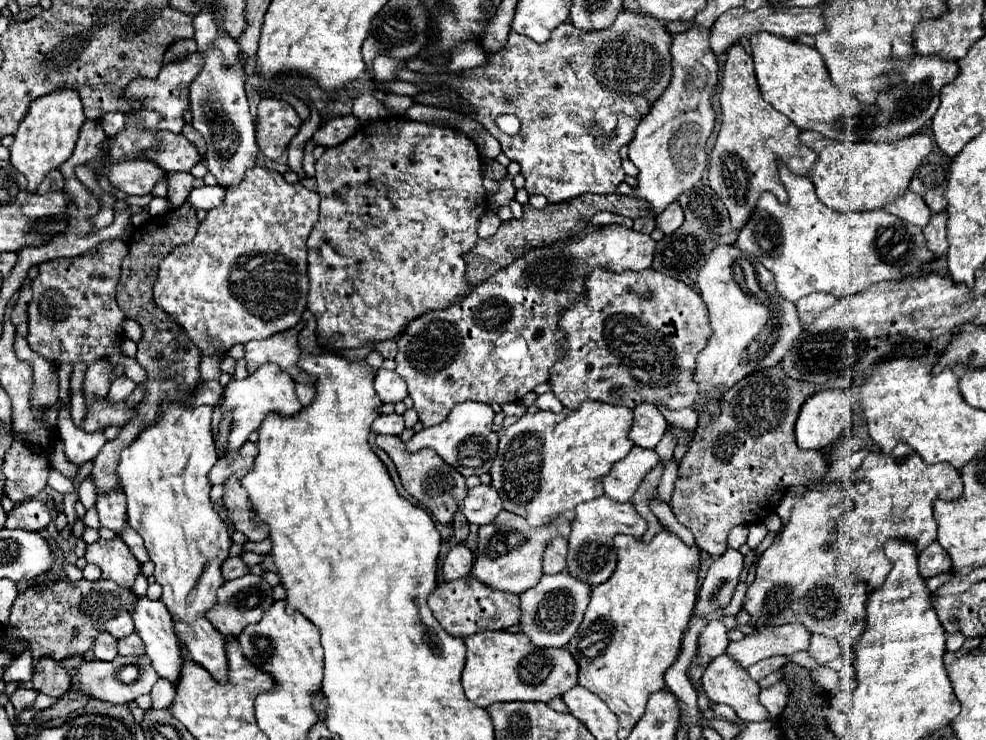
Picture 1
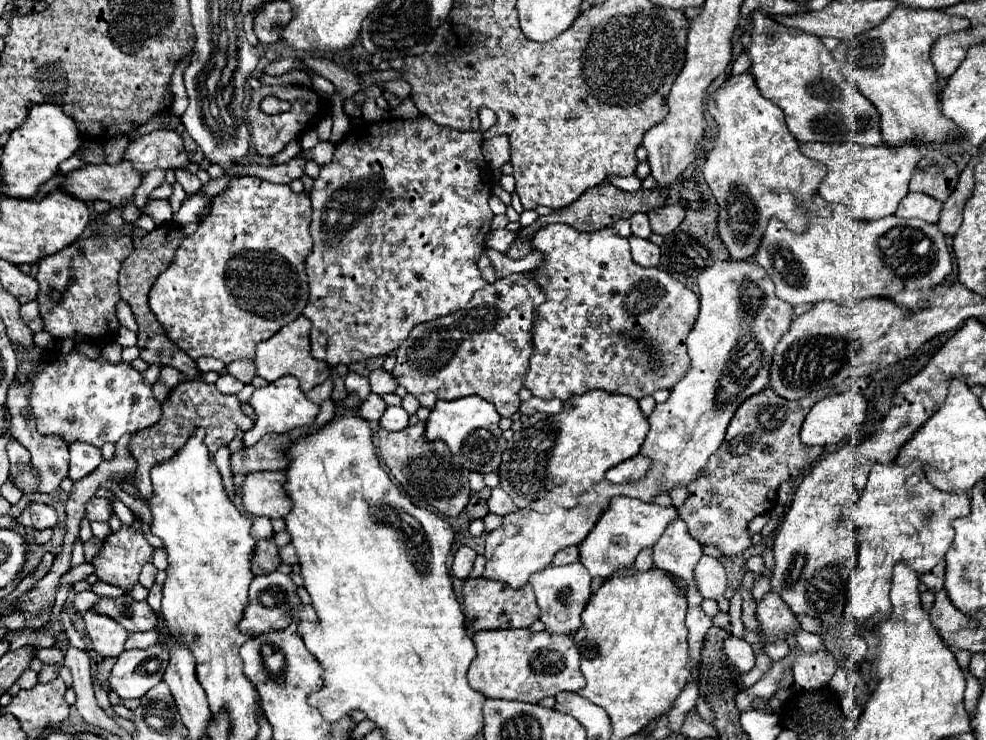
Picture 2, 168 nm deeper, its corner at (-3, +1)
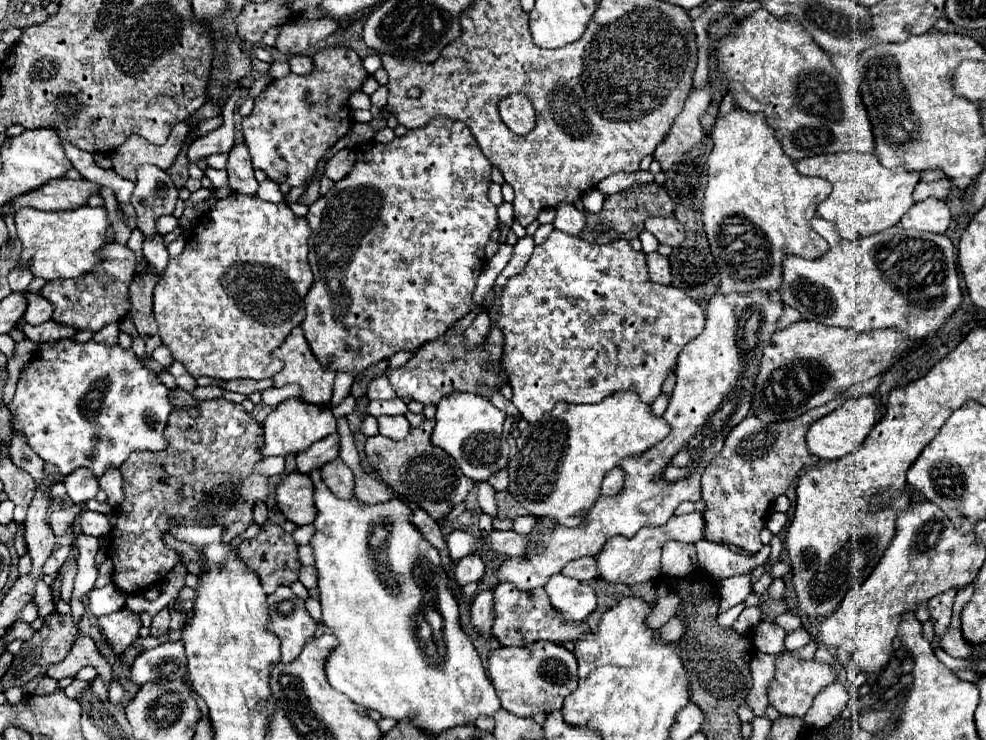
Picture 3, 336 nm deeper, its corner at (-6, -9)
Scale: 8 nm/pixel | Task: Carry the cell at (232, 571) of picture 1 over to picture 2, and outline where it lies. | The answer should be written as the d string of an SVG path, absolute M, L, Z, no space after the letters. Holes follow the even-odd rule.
M261 540L261 542L257 542L255 554L253 554L253 560L251 560L253 574L275 572L279 564L281 564L281 560L279 560L279 548L273 544L273 540Z

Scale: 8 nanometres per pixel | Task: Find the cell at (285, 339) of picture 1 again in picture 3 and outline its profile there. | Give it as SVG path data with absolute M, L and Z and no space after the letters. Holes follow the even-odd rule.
M300 326L292 328L292 332L286 336L284 344L274 350L274 358L284 360L282 372L278 372L274 376L274 386L280 388L280 386L286 386L286 384L298 384L302 388L302 398L306 402L310 402L310 404L322 404L322 402L328 402L332 398L332 384L334 384L336 372L328 370L326 366L322 366L316 360L316 356L312 354L312 350L310 350Z

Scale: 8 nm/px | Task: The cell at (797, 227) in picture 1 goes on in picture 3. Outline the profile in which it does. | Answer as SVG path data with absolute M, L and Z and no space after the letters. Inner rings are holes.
M822 218L812 220L814 232L822 236L822 230L828 230L826 242L830 250L818 260L804 260L800 256L786 256L784 260L784 286L782 286L782 302L796 308L806 320L814 320L826 326L840 326L852 328L858 332L870 332L876 328L898 328L912 344L920 344L932 334L936 334L946 320L960 308L962 304L962 290L958 284L958 270L956 270L956 254L954 244L948 236L932 234L932 232L914 232L904 230L900 226L892 226L874 236L866 236L860 244L842 238L834 224L824 222Z

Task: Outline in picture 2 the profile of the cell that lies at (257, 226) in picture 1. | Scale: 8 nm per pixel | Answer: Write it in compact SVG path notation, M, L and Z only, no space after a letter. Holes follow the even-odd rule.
M257 176L231 178L229 188L213 198L211 214L199 222L199 228L195 234L191 234L183 240L183 244L177 248L177 254L175 254L171 266L163 274L159 274L159 278L155 280L155 284L149 292L149 296L151 296L149 306L151 306L153 314L157 316L157 320L165 326L167 336L195 360L201 356L213 356L225 364L231 364L233 360L239 360L239 358L251 358L253 360L257 344L263 340L269 340L283 326L293 322L303 312L303 308L309 300L309 284L307 284L307 274L305 274L305 258L309 256L311 246L313 246L311 234L309 234L309 224L311 224L311 200L305 192L297 194L291 190L289 184L273 184L273 182L267 182L267 180L257 178Z

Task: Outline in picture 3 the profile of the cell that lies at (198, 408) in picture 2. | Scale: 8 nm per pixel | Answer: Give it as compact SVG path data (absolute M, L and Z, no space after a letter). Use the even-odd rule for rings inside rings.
M224 398L200 402L198 412L198 418L190 418L186 408L174 410L164 432L168 448L162 452L134 452L120 466L120 474L124 478L124 500L118 506L118 520L108 534L106 552L114 562L112 580L126 594L144 592L150 584L160 584L166 574L182 562L180 554L164 542L164 534L168 534L174 524L222 524L222 528L226 528L226 536L222 536L222 540L232 540L254 524L254 506L258 502L266 502L270 496L268 478L254 472L254 464L262 460L262 426L242 408L242 404L234 404Z

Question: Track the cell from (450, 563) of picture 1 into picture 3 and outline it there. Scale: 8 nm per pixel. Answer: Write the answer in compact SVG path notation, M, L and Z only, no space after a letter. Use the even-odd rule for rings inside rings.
M478 554L460 558L454 564L454 576L456 576L458 586L464 586L468 582L480 582L480 578L484 576L484 562L482 562L482 558Z

